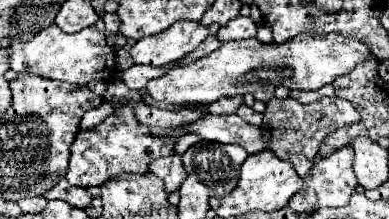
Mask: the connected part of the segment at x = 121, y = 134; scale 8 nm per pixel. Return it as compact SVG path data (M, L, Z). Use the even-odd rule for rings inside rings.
M124 106L120 110L114 110L98 126L78 132L76 140L70 146L70 166L66 180L72 186L90 188L90 186L102 186L106 180L122 172L148 174L150 160L174 154L174 146L176 146L174 138L160 138L154 136L150 128L140 128L134 108Z

